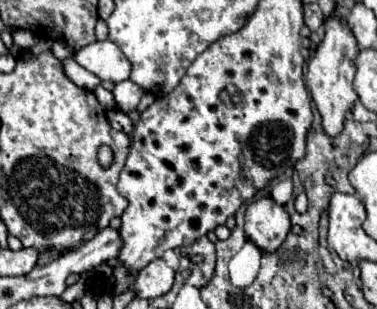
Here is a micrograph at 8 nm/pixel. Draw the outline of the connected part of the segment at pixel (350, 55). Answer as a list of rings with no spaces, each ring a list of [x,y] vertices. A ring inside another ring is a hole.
[[[330,16],[326,20],[326,34],[320,42],[320,46],[316,48],[314,58],[308,64],[308,74],[306,74],[306,86],[312,94],[312,100],[322,116],[322,128],[324,132],[328,132],[328,136],[338,136],[344,130],[344,120],[348,116],[348,112],[352,110],[354,102],[358,100],[352,82],[354,82],[354,60],[358,56],[358,44],[350,32],[348,26],[344,26],[340,22],[340,18]]]

